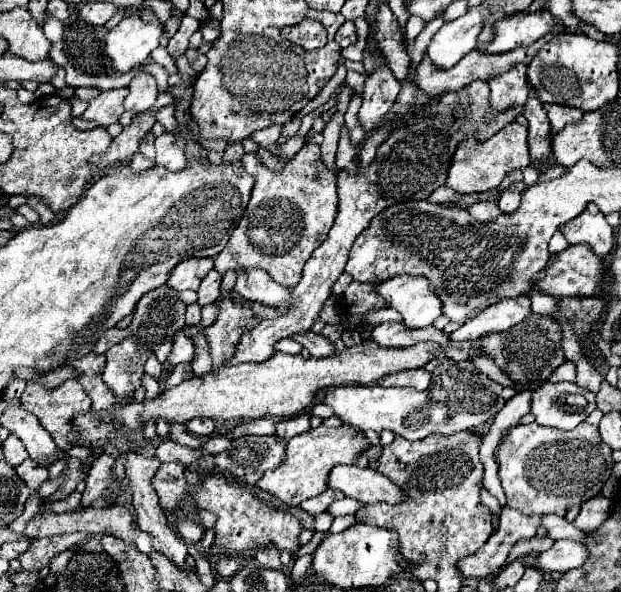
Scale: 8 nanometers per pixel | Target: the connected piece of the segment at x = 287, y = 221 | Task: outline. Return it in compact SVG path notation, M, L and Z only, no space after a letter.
M304 144L280 172L270 172L250 152L244 154L242 164L256 178L252 200L226 248L216 254L214 270L224 274L228 270L238 272L240 268L262 268L278 284L294 288L300 282L304 262L324 242L334 224L338 204L336 174L320 160L318 144Z

